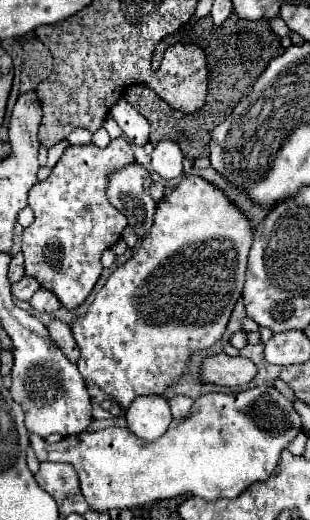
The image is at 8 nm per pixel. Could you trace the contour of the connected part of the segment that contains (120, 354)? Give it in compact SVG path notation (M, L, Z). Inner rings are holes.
M187 176L179 182L179 186L157 204L157 212L155 212L155 220L153 220L153 228L151 234L147 234L139 246L137 252L119 268L115 268L115 272L107 278L105 286L99 290L95 302L89 306L89 310L75 318L75 322L71 324L71 332L81 348L81 358L79 358L79 372L85 378L87 384L97 384L105 394L109 394L117 404L129 408L129 404L133 402L133 398L143 396L143 394L153 394L153 396L165 396L165 390L175 386L181 376L187 372L189 360L195 352L199 350L207 350L211 348L217 340L221 340L223 330L229 324L231 312L235 308L235 302L241 298L241 290L243 290L243 282L245 282L245 268L247 268L247 254L253 242L253 228L249 224L249 220L227 200L227 196L215 188L211 182L199 178L199 176Z

